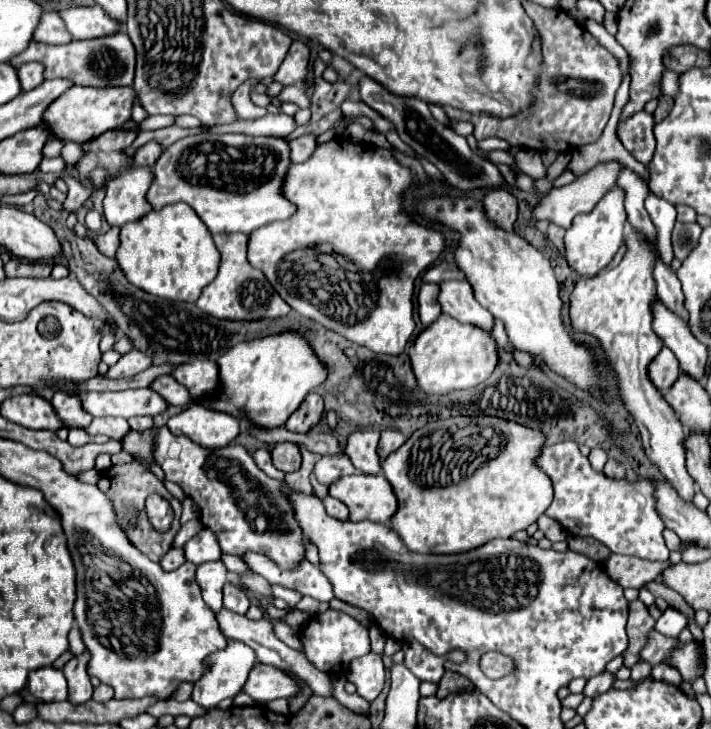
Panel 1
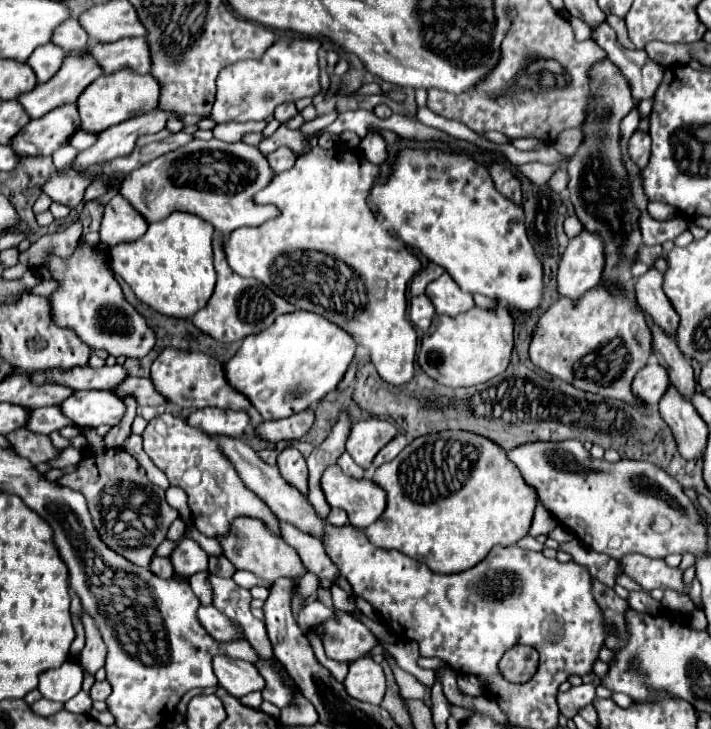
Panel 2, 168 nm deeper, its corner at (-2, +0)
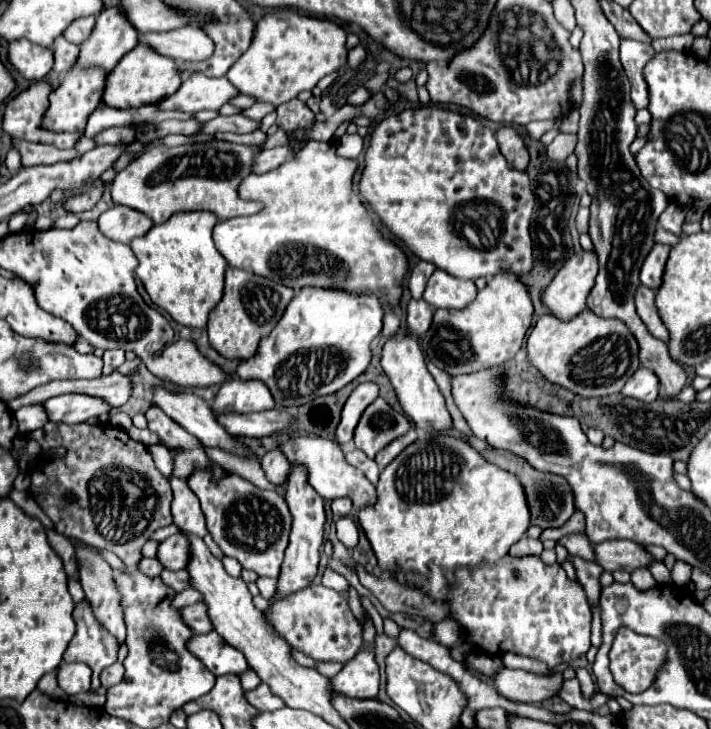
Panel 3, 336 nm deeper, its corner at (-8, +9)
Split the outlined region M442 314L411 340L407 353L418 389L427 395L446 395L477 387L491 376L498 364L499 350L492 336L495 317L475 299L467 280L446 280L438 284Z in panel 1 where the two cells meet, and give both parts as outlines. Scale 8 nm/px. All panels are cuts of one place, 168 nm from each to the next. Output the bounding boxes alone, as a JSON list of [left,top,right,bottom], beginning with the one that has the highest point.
[[438,280,495,332],[407,314,499,395]]

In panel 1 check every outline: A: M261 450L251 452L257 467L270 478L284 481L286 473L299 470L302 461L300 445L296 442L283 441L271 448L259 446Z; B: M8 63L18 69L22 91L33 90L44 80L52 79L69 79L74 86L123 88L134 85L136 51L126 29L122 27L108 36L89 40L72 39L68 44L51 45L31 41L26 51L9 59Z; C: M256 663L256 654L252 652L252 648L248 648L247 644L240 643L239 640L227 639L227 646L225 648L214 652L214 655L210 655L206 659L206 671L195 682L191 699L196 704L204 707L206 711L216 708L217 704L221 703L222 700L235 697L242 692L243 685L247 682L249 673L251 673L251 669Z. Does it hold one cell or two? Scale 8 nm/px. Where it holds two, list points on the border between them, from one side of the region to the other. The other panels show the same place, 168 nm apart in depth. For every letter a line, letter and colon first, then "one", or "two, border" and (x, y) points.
A: two, border (271, 448), (269, 451), (271, 462), (280, 471), (285, 473)
B: two, border (17, 68), (24, 62), (38, 62), (42, 66), (44, 79)
C: one

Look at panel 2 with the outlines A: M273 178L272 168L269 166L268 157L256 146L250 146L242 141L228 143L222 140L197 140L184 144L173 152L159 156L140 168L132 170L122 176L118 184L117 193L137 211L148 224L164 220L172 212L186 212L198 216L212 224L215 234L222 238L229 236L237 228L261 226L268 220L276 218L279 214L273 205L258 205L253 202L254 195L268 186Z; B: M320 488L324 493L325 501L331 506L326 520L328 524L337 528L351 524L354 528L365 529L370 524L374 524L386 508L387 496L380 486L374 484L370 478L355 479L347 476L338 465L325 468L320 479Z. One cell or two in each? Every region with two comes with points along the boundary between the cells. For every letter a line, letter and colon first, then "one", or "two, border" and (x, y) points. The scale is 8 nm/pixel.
A: one
B: two, border (331, 509), (333, 507), (340, 507), (346, 513), (348, 523)

